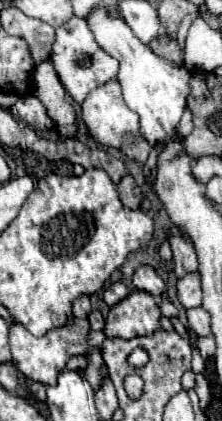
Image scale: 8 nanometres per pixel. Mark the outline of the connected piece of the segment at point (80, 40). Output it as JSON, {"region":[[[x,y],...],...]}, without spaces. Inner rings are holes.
{"region":[[[73,17],[65,25],[57,27],[57,37],[55,37],[55,43],[53,43],[51,59],[55,63],[55,69],[59,73],[59,79],[61,79],[63,87],[67,89],[67,93],[71,93],[71,97],[77,103],[83,103],[89,91],[97,89],[103,83],[109,83],[109,81],[117,79],[119,61],[113,59],[111,55],[107,55],[107,51],[103,51],[97,45],[87,21],[79,19],[79,17]]]}

